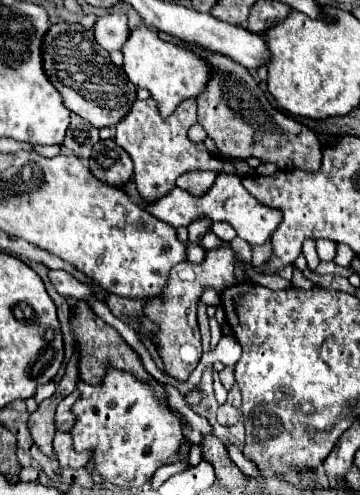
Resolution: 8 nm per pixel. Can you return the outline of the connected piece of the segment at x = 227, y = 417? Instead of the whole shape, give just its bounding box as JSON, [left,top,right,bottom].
[217,403,239,427]

